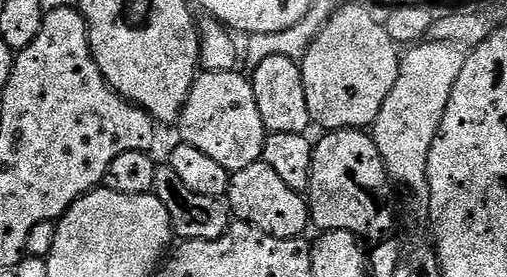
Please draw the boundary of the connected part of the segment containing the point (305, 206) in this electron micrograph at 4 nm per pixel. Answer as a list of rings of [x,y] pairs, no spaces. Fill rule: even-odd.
[[[262,160],[245,167],[241,171],[231,174],[231,185],[227,188],[226,204],[229,206],[232,214],[238,220],[246,221],[247,224],[257,227],[274,237],[289,239],[290,237],[302,238],[303,232],[309,229],[309,201],[304,194],[293,191],[281,178],[277,176],[277,171],[269,167]]]

